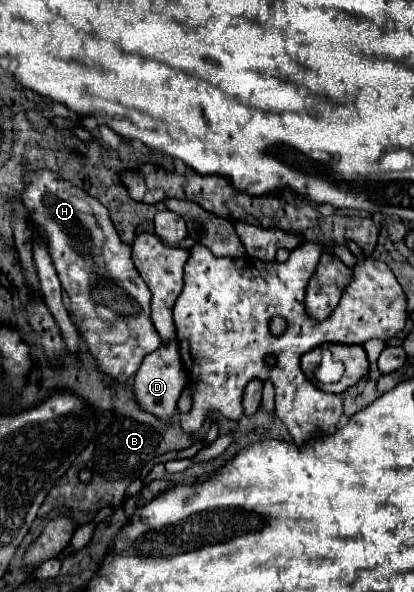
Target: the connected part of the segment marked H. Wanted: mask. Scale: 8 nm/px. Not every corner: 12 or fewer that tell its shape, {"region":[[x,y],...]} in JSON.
{"region":[[52,170],[22,202],[100,370],[160,346],[108,210]]}

